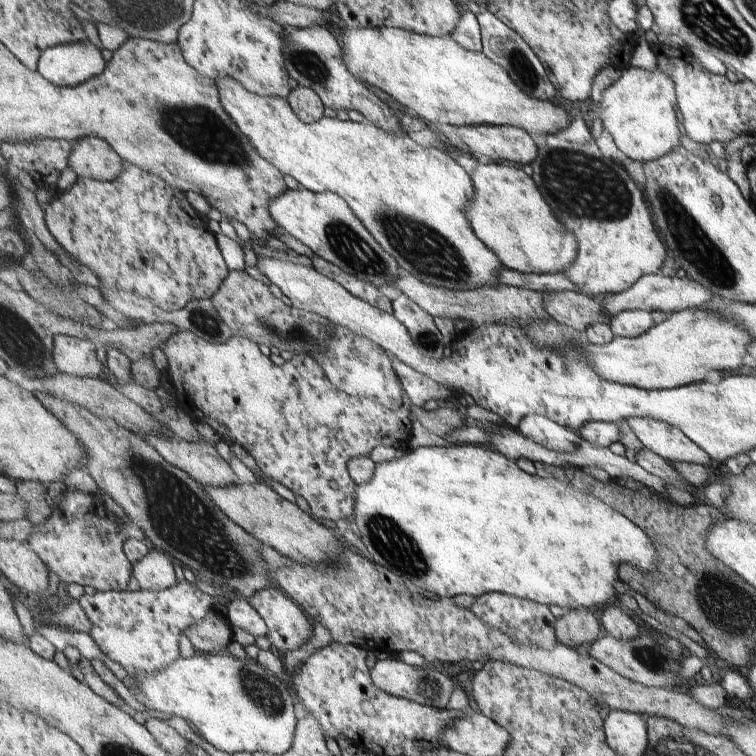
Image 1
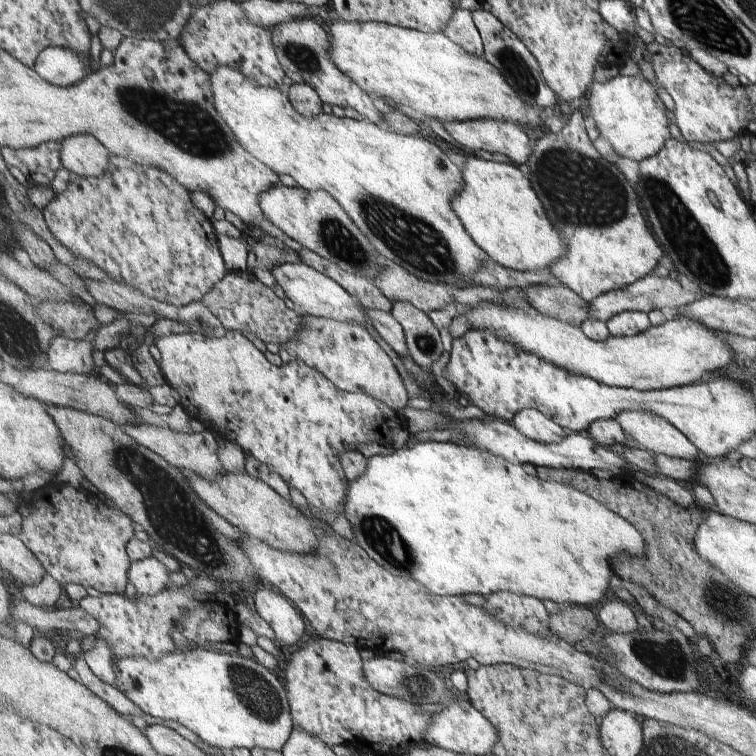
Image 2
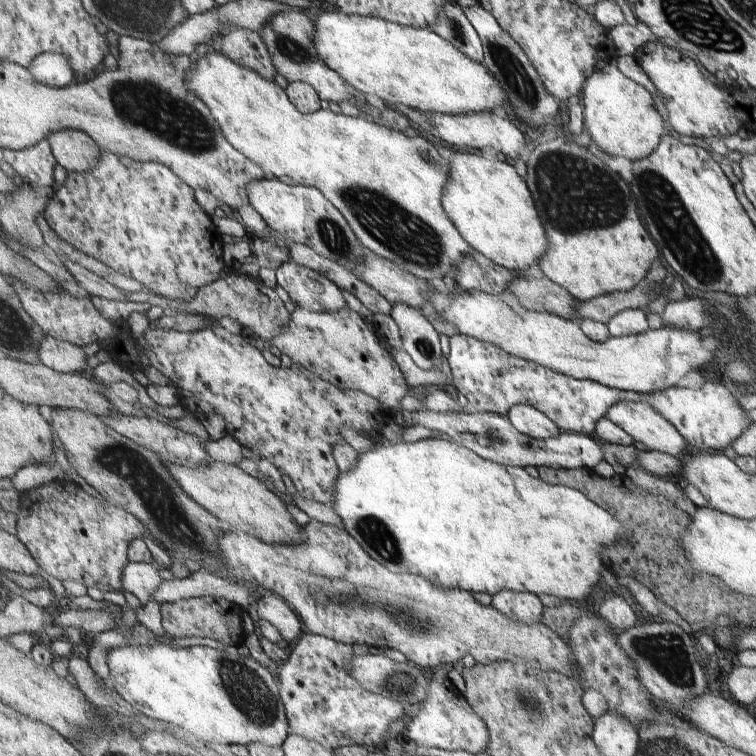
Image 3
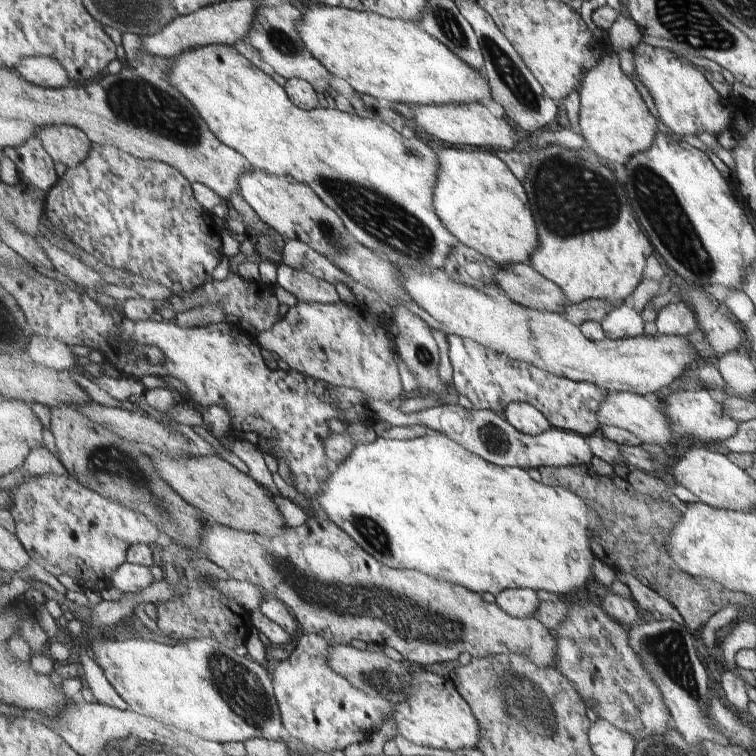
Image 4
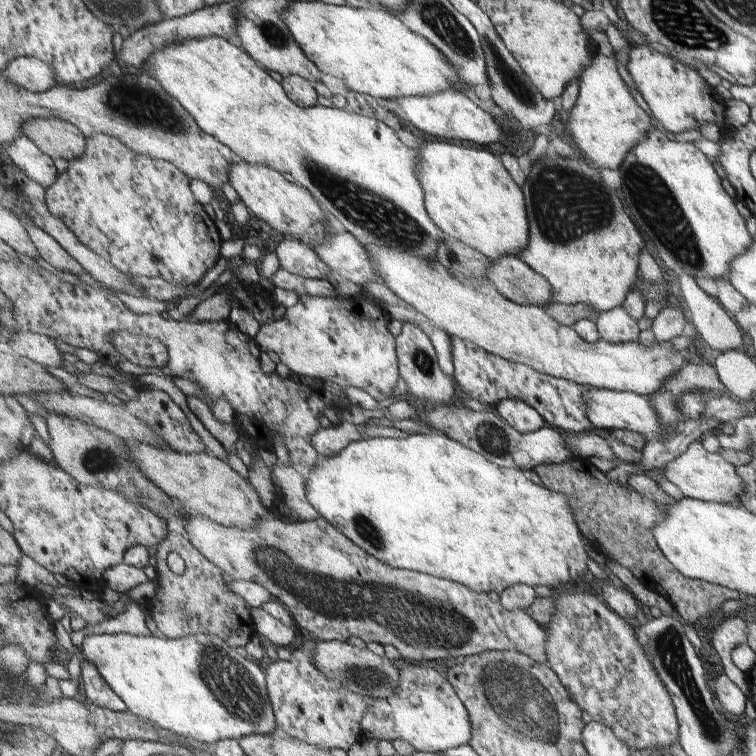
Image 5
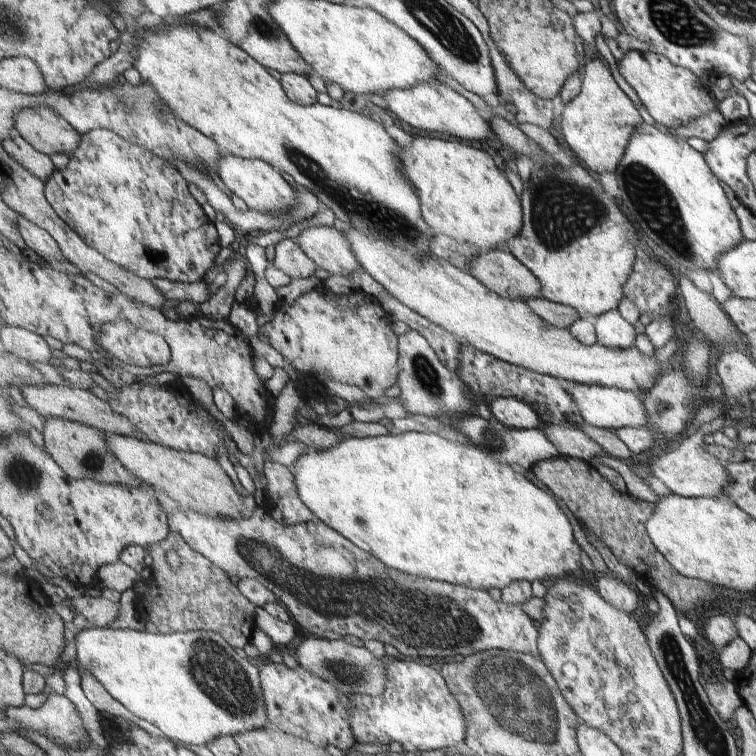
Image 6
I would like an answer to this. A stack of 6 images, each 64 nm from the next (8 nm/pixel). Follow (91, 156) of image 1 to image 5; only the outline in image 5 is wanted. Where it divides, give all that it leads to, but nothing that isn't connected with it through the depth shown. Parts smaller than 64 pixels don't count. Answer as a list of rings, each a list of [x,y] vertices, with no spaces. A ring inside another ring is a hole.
[[[55,117],[29,119],[24,124],[24,134],[45,154],[67,161],[80,159],[88,143],[85,133],[77,125]]]

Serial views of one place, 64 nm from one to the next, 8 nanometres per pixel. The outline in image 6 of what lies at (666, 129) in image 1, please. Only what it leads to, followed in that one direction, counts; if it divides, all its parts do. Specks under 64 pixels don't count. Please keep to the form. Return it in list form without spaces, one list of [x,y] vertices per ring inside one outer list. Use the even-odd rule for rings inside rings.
[[[603,57],[590,59],[583,76],[581,94],[567,103],[562,114],[562,134],[580,162],[595,174],[614,172],[626,153],[633,133],[644,123],[633,100],[619,88],[609,64]]]

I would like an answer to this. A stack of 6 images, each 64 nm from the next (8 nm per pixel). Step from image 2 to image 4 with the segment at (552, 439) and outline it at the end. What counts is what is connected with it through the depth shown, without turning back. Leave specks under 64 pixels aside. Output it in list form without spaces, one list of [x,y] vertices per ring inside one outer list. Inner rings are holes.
[[[513,402],[505,406],[502,413],[519,432],[525,435],[538,436],[554,428],[551,422],[545,418],[545,414],[540,412],[527,402]]]

